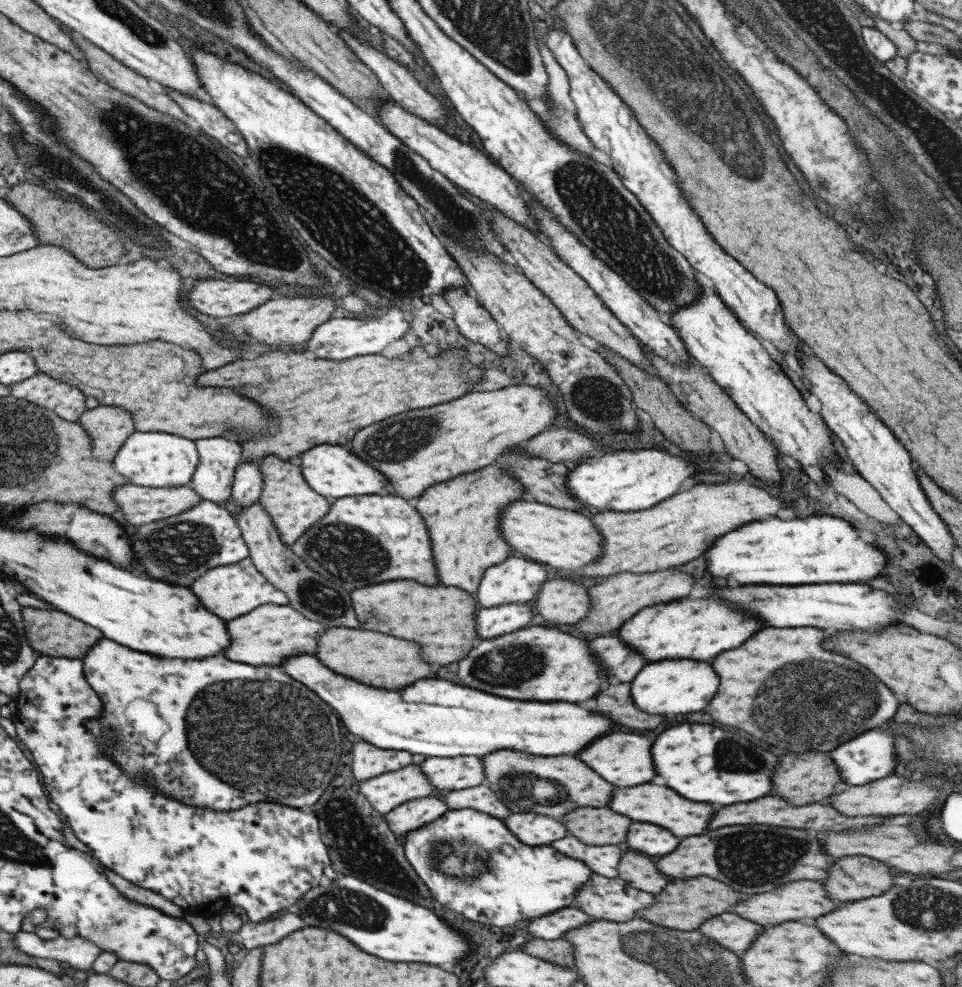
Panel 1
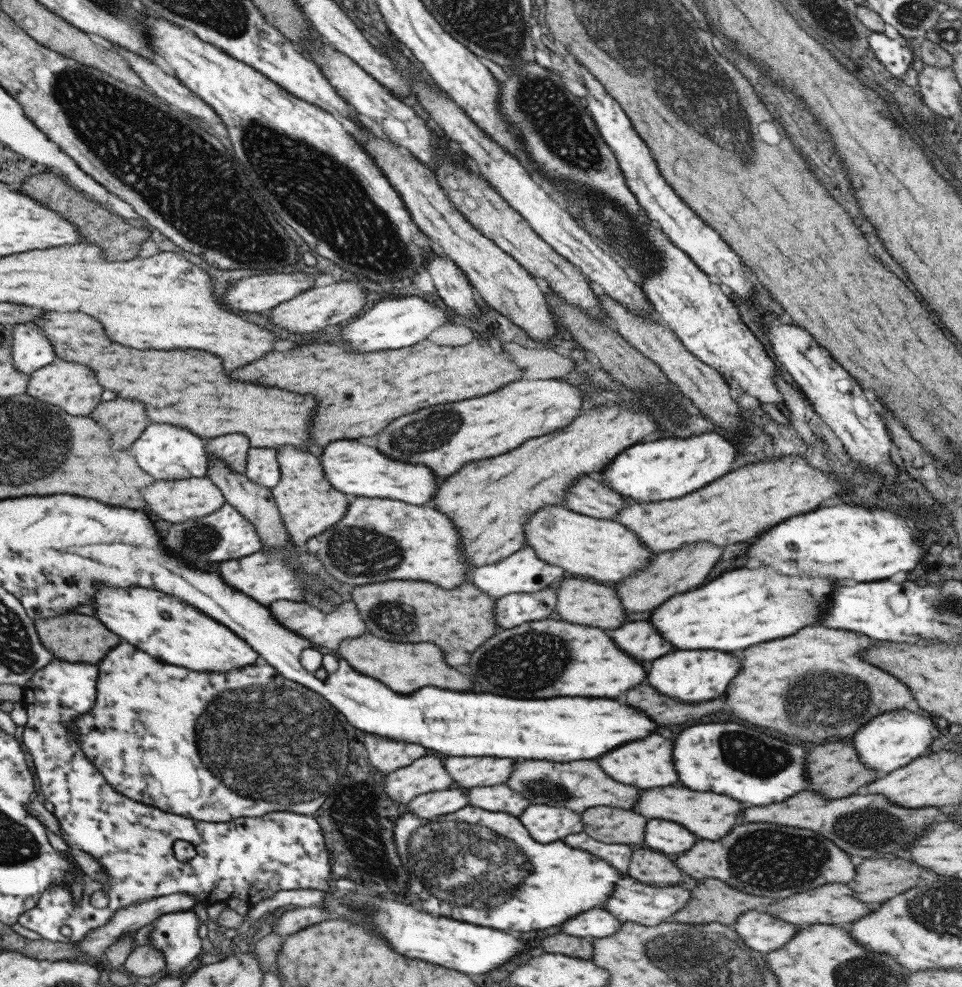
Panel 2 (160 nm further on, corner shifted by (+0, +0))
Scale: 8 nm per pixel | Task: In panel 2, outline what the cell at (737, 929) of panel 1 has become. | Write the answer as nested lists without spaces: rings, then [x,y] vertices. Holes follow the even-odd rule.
[[[747,911],[739,915],[735,924],[729,925],[753,951],[763,954],[781,948],[798,931],[794,924],[773,918],[771,913]]]

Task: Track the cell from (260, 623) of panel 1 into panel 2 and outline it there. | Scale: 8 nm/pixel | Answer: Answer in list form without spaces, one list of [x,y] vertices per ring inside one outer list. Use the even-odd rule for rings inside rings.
[[[351,599],[338,604],[334,609],[331,609],[331,612],[323,612],[303,601],[295,602],[292,600],[276,600],[268,605],[268,609],[275,620],[279,621],[279,624],[291,629],[297,636],[309,640],[320,650],[329,650],[331,653],[337,651],[341,641],[355,639],[367,633],[367,628],[361,622],[355,603]]]

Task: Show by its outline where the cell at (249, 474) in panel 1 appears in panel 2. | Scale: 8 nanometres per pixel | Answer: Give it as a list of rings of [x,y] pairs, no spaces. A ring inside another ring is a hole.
[[[250,448],[247,451],[243,474],[255,484],[270,489],[279,482],[279,465],[276,450],[272,448]]]

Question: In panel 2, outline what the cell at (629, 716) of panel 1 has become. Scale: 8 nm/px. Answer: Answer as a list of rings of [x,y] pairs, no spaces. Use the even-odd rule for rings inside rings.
[[[641,684],[641,686],[635,686],[631,692],[625,692],[623,702],[627,706],[639,708],[647,716],[655,718],[657,724],[665,726],[665,724],[681,724],[681,722],[687,722],[691,718],[701,718],[703,714],[723,710],[725,694],[721,694],[715,700],[709,700],[709,702],[681,704],[681,702],[675,702],[667,696],[661,696],[659,692],[649,688],[649,684]]]

